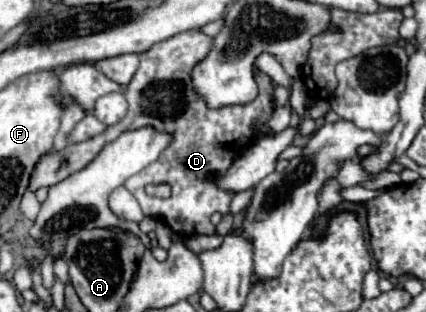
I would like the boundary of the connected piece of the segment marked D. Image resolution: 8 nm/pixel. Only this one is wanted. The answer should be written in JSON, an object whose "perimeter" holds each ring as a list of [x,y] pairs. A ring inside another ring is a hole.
{"perimeter":[[[182,32],[180,36],[172,36],[172,40],[164,40],[160,44],[154,44],[148,52],[140,54],[140,66],[136,70],[136,74],[132,76],[128,88],[126,88],[126,100],[128,100],[128,114],[124,116],[124,120],[120,120],[120,124],[106,128],[104,134],[94,136],[92,140],[80,142],[80,144],[68,144],[64,150],[58,150],[54,154],[48,154],[46,158],[42,158],[30,178],[30,190],[36,192],[38,188],[50,188],[54,184],[58,184],[60,180],[64,180],[66,176],[70,176],[72,172],[78,172],[80,168],[84,168],[92,156],[96,156],[96,152],[100,152],[100,148],[108,142],[112,142],[120,132],[124,130],[132,130],[132,128],[140,128],[144,124],[152,124],[154,128],[160,128],[164,132],[172,132],[176,136],[176,140],[160,154],[160,160],[156,160],[154,164],[150,164],[148,168],[144,168],[144,172],[138,172],[136,176],[132,176],[126,182],[126,188],[136,196],[136,200],[142,206],[144,216],[152,216],[158,218],[162,222],[166,222],[170,226],[172,232],[180,234],[180,236],[188,236],[188,234],[214,234],[214,224],[210,222],[210,216],[220,212],[220,214],[228,214],[228,206],[234,194],[228,192],[220,192],[220,188],[216,188],[216,184],[212,182],[216,174],[226,172],[230,168],[230,164],[234,162],[236,154],[260,132],[264,130],[264,122],[270,118],[274,104],[272,104],[272,94],[274,94],[274,84],[272,80],[260,72],[260,96],[252,102],[252,104],[244,104],[244,106],[232,106],[232,108],[218,108],[218,110],[210,110],[206,108],[206,104],[200,100],[200,96],[196,96],[196,92],[192,92],[192,84],[190,84],[190,70],[192,64],[198,64],[206,54],[208,48],[212,44],[210,36],[204,36],[202,32]],[[158,182],[166,182],[172,186],[172,196],[162,200],[162,198],[152,198],[146,196],[144,186],[148,184],[158,184]]]}

